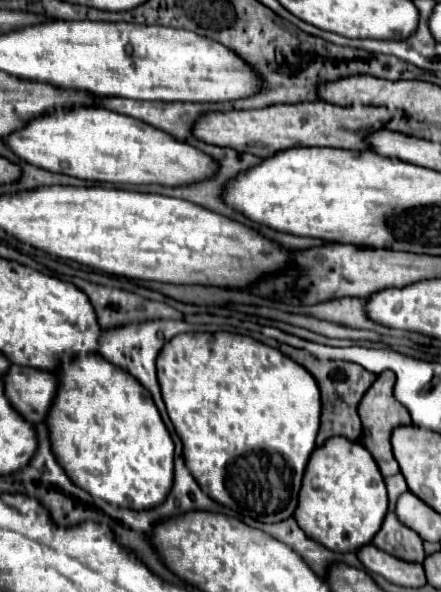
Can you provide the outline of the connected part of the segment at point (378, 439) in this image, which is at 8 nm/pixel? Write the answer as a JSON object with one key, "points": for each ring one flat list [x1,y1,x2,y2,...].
{"points":[[384,371,378,375,376,383,366,391,364,399,360,401,360,407,358,407,358,413,360,413,360,419,362,419,362,437,360,437,360,443,372,453,372,457,376,459,378,467,380,467,380,473,384,477,392,477,396,473,400,473,398,469,398,463,392,455,392,447,390,447,390,435,396,427,408,423,408,415,406,411,396,403,392,391,394,391,394,383,396,383,396,375,392,371]]}

